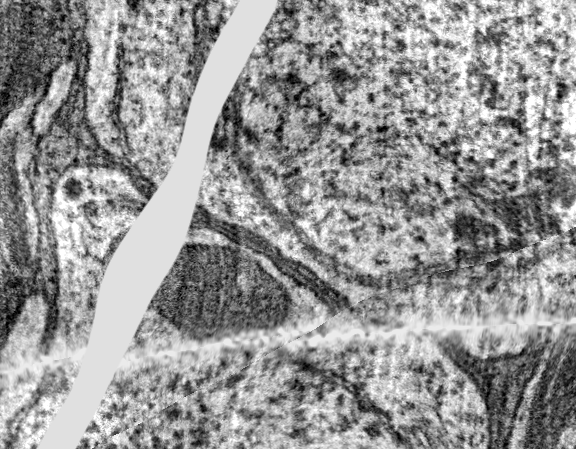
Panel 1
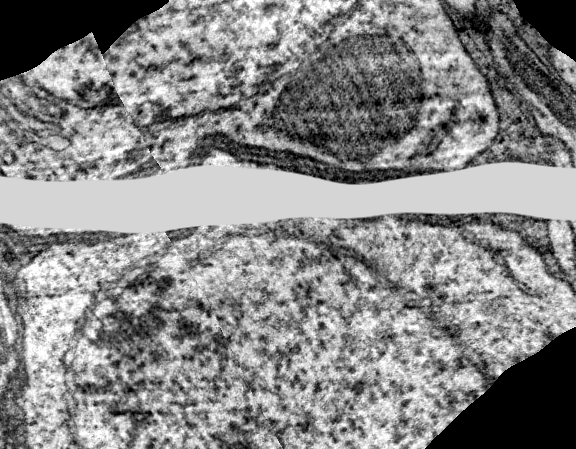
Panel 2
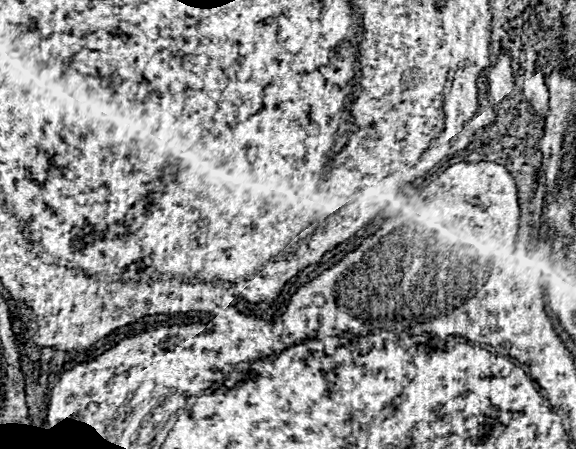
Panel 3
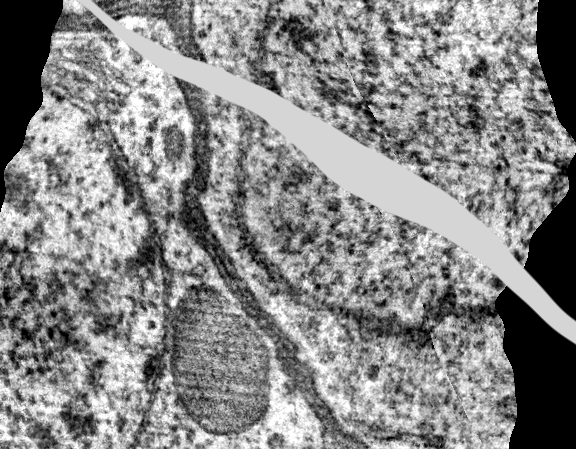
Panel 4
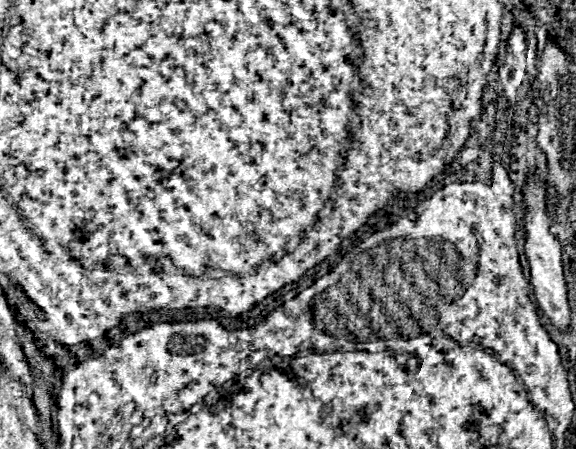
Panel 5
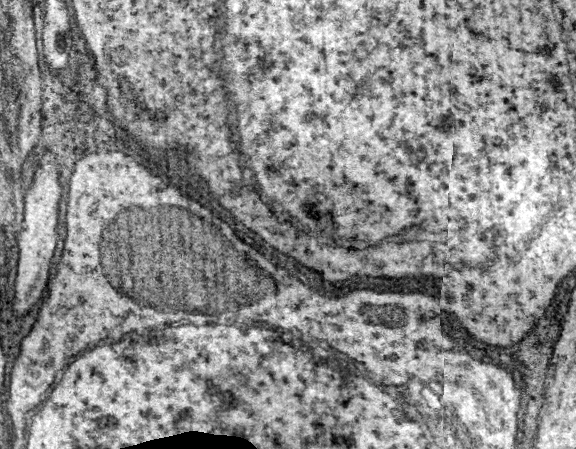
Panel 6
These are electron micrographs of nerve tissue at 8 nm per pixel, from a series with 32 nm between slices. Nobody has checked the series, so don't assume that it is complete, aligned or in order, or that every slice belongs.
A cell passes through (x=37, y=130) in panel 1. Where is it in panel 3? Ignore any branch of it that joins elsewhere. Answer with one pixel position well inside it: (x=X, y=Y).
(x=500, y=78)

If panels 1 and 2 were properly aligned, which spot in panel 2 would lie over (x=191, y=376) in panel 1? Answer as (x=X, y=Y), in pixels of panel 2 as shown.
(x=294, y=18)

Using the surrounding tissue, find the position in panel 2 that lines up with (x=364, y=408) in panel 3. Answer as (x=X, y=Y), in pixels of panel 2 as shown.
(x=244, y=29)

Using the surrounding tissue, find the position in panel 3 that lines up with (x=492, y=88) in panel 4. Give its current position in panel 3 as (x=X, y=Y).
(x=145, y=28)

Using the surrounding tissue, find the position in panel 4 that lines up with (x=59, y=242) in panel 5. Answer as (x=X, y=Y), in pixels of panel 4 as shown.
(x=289, y=7)

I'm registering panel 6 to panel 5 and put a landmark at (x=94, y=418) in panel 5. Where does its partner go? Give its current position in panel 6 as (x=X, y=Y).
(x=478, y=422)

